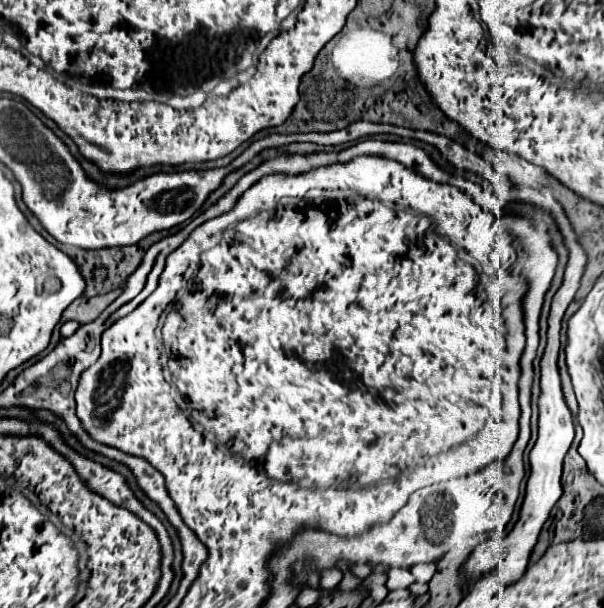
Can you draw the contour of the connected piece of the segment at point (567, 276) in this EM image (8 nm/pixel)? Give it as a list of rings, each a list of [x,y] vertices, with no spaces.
[[[538,186],[536,190],[520,190],[520,200],[550,212],[552,220],[556,222],[564,244],[568,248],[568,264],[564,268],[564,282],[560,286],[560,290],[556,292],[556,296],[552,298],[552,308],[550,308],[550,316],[548,316],[548,346],[544,352],[544,358],[540,362],[542,366],[542,378],[540,378],[540,386],[542,386],[542,394],[538,400],[540,406],[540,430],[538,430],[538,440],[530,452],[530,478],[528,478],[528,486],[526,486],[526,498],[520,510],[520,518],[516,522],[516,526],[512,528],[512,532],[504,538],[504,560],[502,564],[494,570],[494,576],[498,578],[500,584],[510,586],[516,582],[516,578],[520,578],[526,568],[528,568],[528,558],[530,552],[538,540],[538,534],[544,526],[544,522],[550,516],[550,510],[554,508],[554,504],[558,502],[558,498],[562,496],[562,486],[560,486],[560,474],[562,474],[562,460],[566,456],[566,452],[570,450],[570,444],[574,440],[574,424],[572,424],[572,414],[570,408],[566,406],[564,394],[562,394],[562,382],[560,382],[560,372],[558,372],[558,354],[560,354],[560,330],[562,330],[562,316],[568,308],[568,304],[574,300],[574,294],[580,286],[580,278],[582,278],[582,266],[586,264],[586,256],[578,250],[578,246],[574,246],[574,230],[570,230],[570,222],[566,222],[566,214],[562,214],[562,206],[558,206],[558,202],[554,200],[554,196],[550,194],[550,190],[546,190],[546,186]]]

